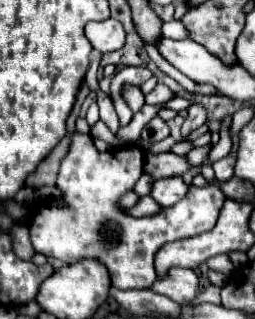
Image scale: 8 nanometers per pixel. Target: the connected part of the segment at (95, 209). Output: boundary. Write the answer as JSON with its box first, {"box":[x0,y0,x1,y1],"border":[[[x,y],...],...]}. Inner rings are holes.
{"box":[30,82,226,290],"border":[[[84,82],[76,96],[74,108],[66,120],[66,130],[72,142],[60,164],[56,180],[56,186],[62,190],[62,196],[52,198],[48,206],[40,206],[30,218],[30,240],[36,252],[58,258],[64,264],[74,264],[86,258],[100,260],[106,266],[112,284],[120,290],[150,288],[156,282],[156,250],[166,242],[196,236],[214,228],[218,212],[226,202],[226,196],[216,184],[208,184],[206,188],[190,186],[186,198],[182,198],[170,208],[164,208],[160,214],[144,218],[126,216],[118,200],[138,182],[144,170],[144,152],[138,144],[128,144],[126,148],[112,148],[102,154],[96,150],[90,134],[82,134],[76,130],[76,118],[88,94],[90,88]]]}

